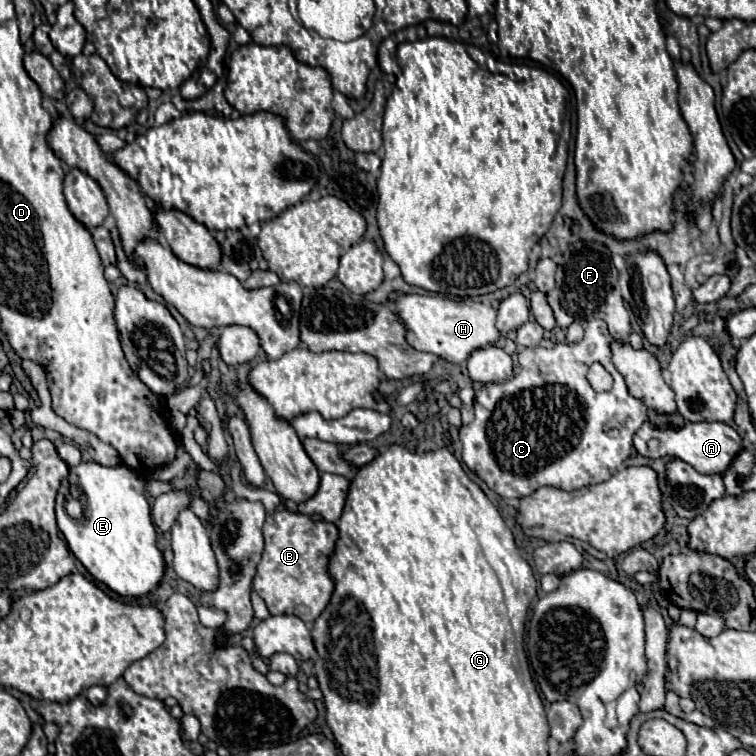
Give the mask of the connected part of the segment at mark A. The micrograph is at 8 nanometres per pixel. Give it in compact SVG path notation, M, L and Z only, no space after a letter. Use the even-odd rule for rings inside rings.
M644 422L642 428L634 434L634 446L636 446L638 454L642 454L642 456L680 458L702 474L722 474L728 468L728 464L732 462L732 458L736 456L736 452L740 450L740 436L736 434L736 430L732 426L728 426L724 422L688 422L680 428L672 426L672 424L664 426L664 428L652 428L650 422ZM652 438L656 438L660 442L658 452L654 452L654 454L648 450L648 440L652 440Z

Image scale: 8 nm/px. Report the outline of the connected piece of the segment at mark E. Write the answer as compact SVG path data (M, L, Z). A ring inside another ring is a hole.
M90 460L70 466L70 474L56 494L56 520L68 548L96 580L104 582L120 596L148 594L158 586L164 572L164 558L156 548L156 530L144 486L146 480L126 464L110 468ZM70 498L80 500L80 518L72 518L66 512L66 502Z

